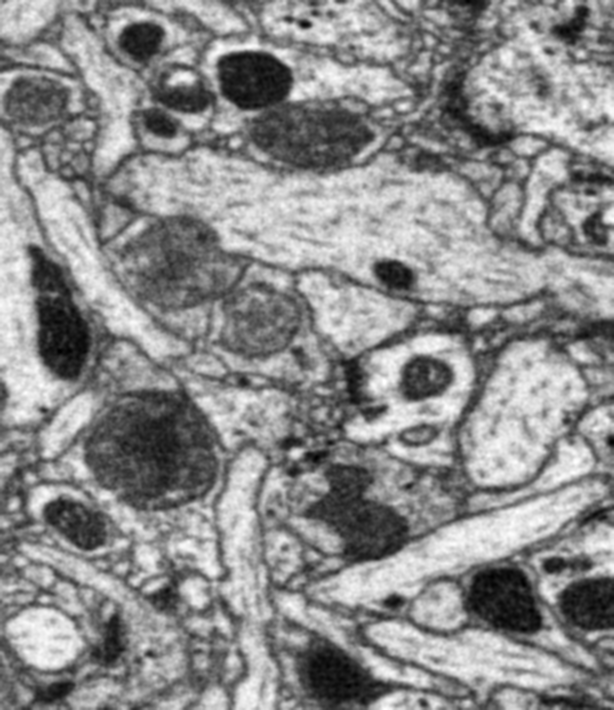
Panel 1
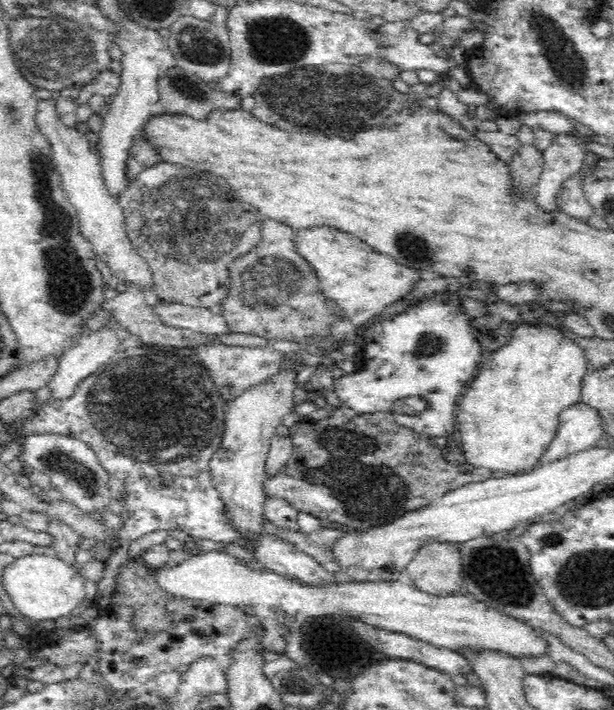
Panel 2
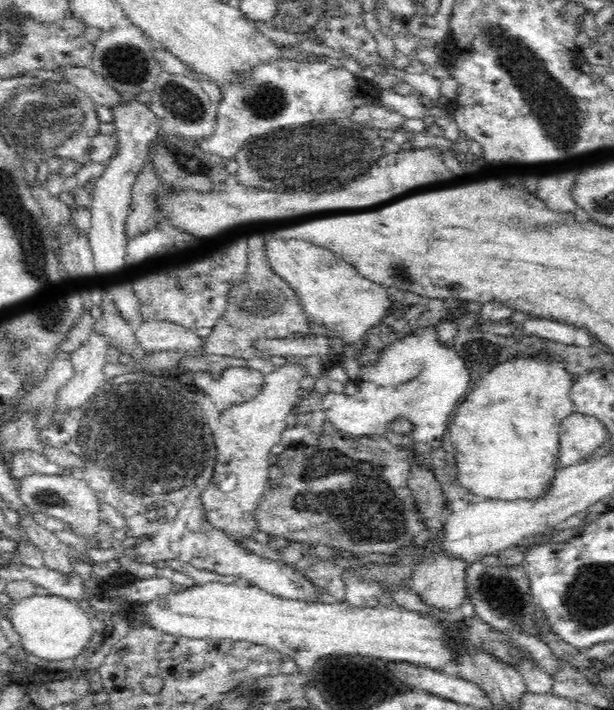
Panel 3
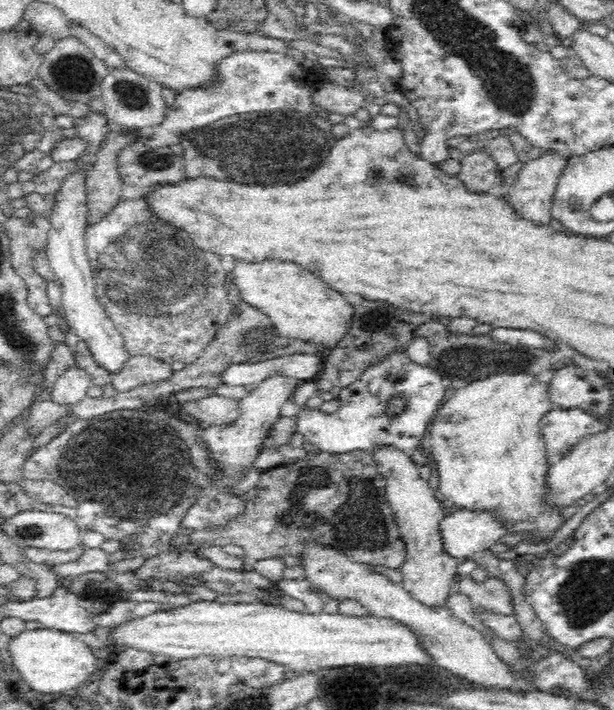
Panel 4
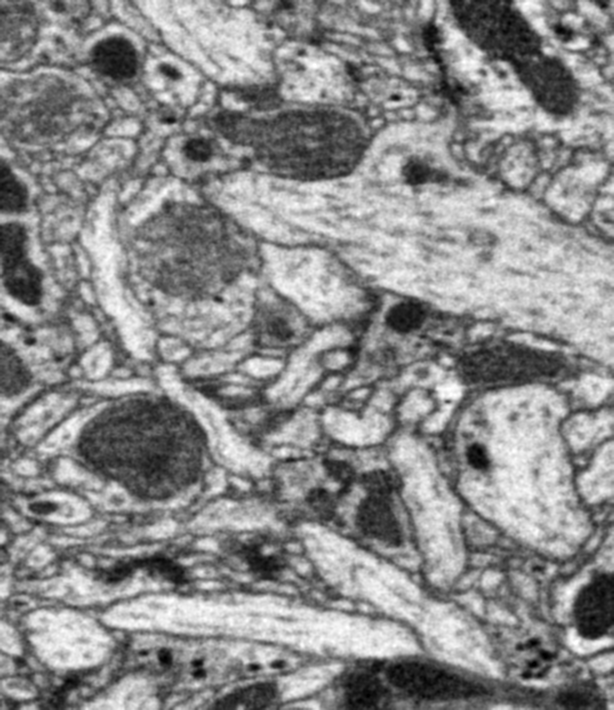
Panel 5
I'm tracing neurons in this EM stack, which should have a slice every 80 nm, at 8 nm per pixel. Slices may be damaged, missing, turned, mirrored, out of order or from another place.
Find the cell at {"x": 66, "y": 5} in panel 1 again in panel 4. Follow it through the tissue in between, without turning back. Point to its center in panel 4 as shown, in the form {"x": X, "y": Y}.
{"x": 50, "y": 21}

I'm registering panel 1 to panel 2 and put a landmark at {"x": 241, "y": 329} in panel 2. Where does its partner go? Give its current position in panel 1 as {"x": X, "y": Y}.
{"x": 234, "y": 369}

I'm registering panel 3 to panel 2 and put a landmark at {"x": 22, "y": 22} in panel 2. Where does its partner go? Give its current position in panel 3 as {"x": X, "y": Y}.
{"x": 4, "y": 85}

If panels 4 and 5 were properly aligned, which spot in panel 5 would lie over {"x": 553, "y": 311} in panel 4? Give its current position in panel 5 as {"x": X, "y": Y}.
{"x": 582, "y": 319}

